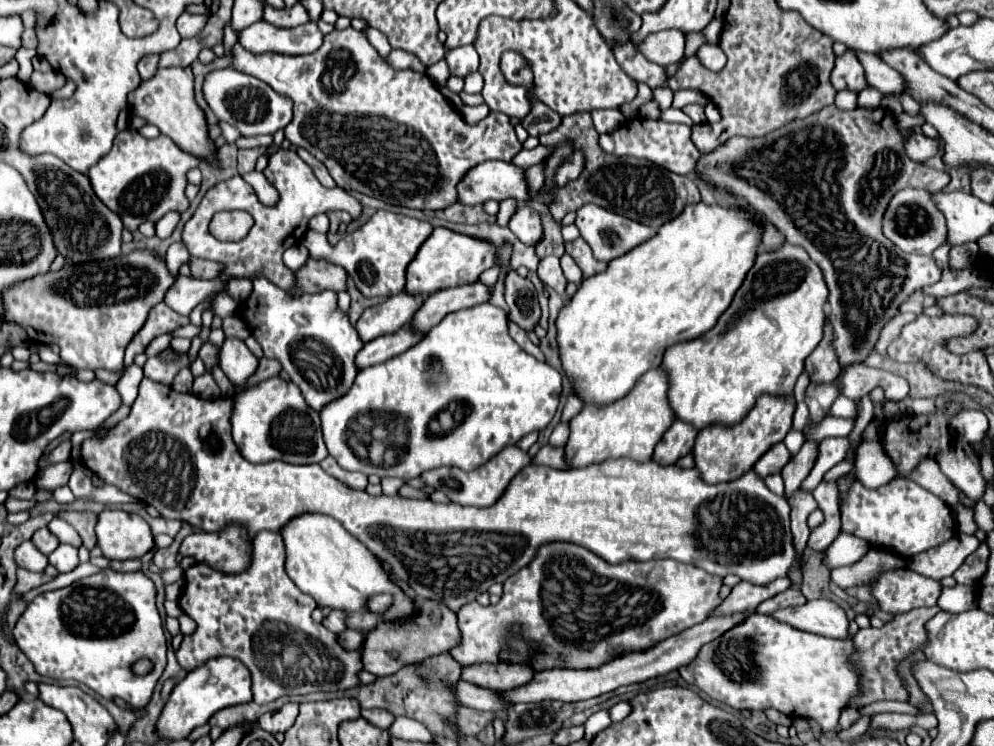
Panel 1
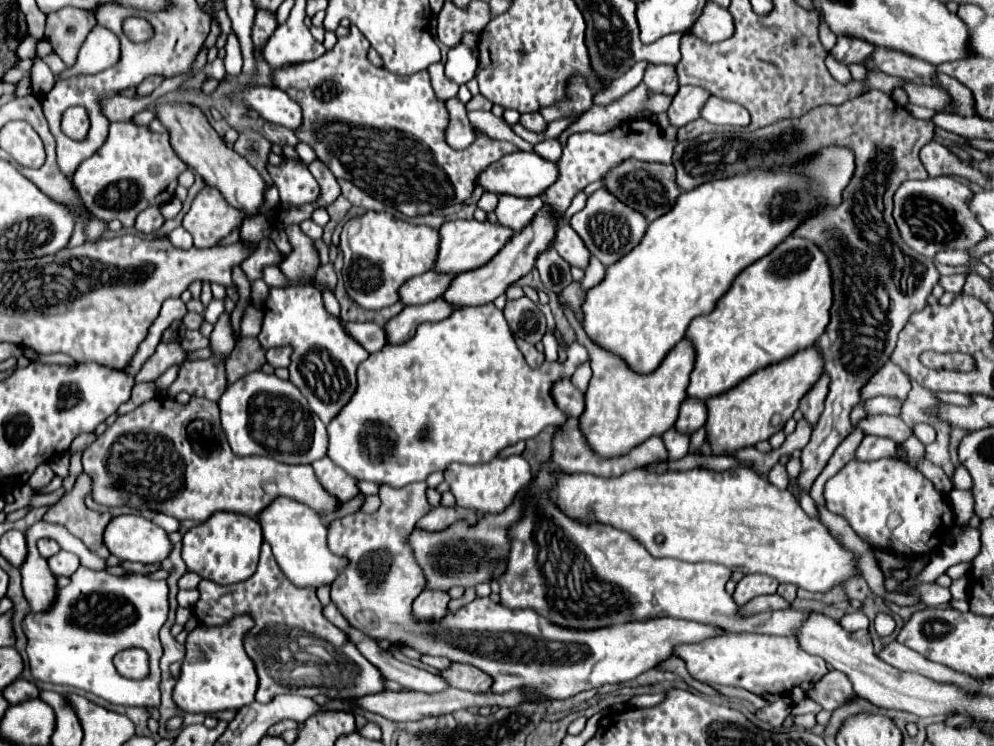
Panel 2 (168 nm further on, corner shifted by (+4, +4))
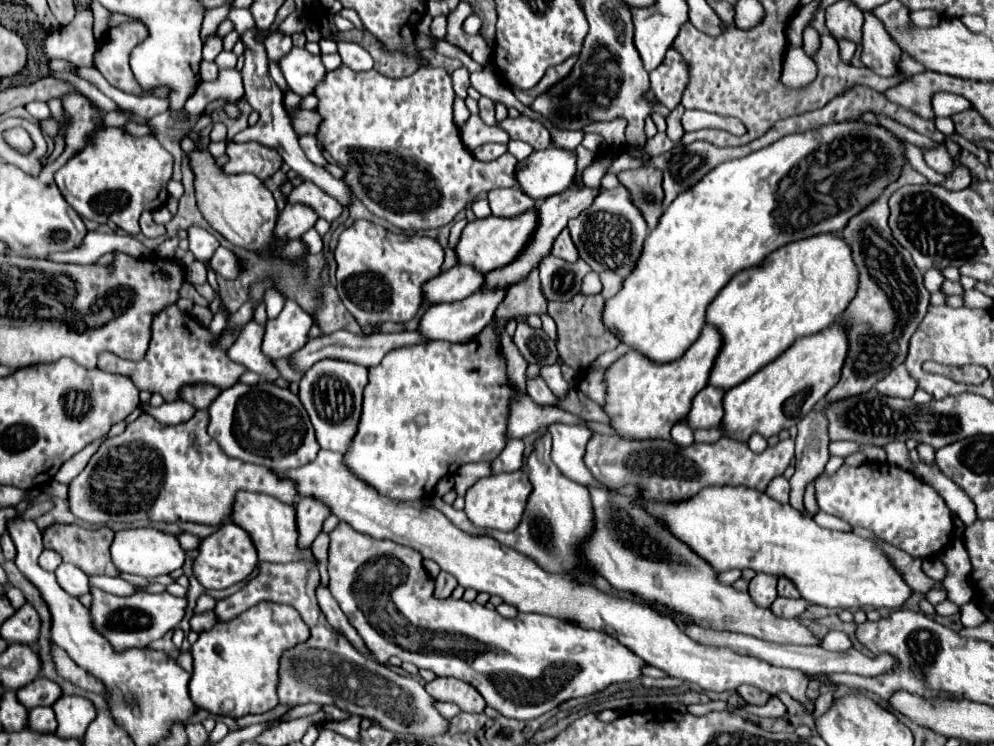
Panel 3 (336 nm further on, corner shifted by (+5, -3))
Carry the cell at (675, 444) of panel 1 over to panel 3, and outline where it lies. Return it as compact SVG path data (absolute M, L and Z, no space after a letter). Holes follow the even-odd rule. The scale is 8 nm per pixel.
M703 388L691 406L691 412L687 414L687 422L693 430L697 428L715 428L721 422L723 416L723 398L725 392L721 392L721 388Z

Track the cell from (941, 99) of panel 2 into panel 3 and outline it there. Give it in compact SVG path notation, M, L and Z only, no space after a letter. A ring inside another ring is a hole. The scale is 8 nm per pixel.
M939 92L933 96L933 110L935 116L953 116L957 112L973 108L971 102L959 94L949 94L949 92Z

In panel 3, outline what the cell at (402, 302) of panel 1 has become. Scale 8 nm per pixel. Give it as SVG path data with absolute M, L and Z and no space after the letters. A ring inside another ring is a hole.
M457 264L451 270L439 274L437 278L429 280L423 290L427 302L455 302L471 296L477 292L485 282L485 274L477 272L477 268L469 264Z

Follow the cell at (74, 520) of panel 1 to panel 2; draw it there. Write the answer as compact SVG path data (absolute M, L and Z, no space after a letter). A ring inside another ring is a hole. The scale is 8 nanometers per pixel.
M82 471L76 477L76 485L72 487L72 491L64 493L64 497L48 509L48 513L44 515L44 521L64 525L72 535L82 539L84 545L94 555L106 559L110 553L102 541L102 533L104 533L106 525L110 523L112 515L92 511L84 505L84 497L90 495L88 485L84 485L84 483L90 483L90 477L86 477L86 473Z

